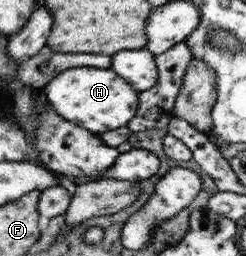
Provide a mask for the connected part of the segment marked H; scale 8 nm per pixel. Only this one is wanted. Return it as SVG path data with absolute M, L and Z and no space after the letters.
M69 68L43 89L59 116L97 135L127 126L138 109L138 91L110 68Z

